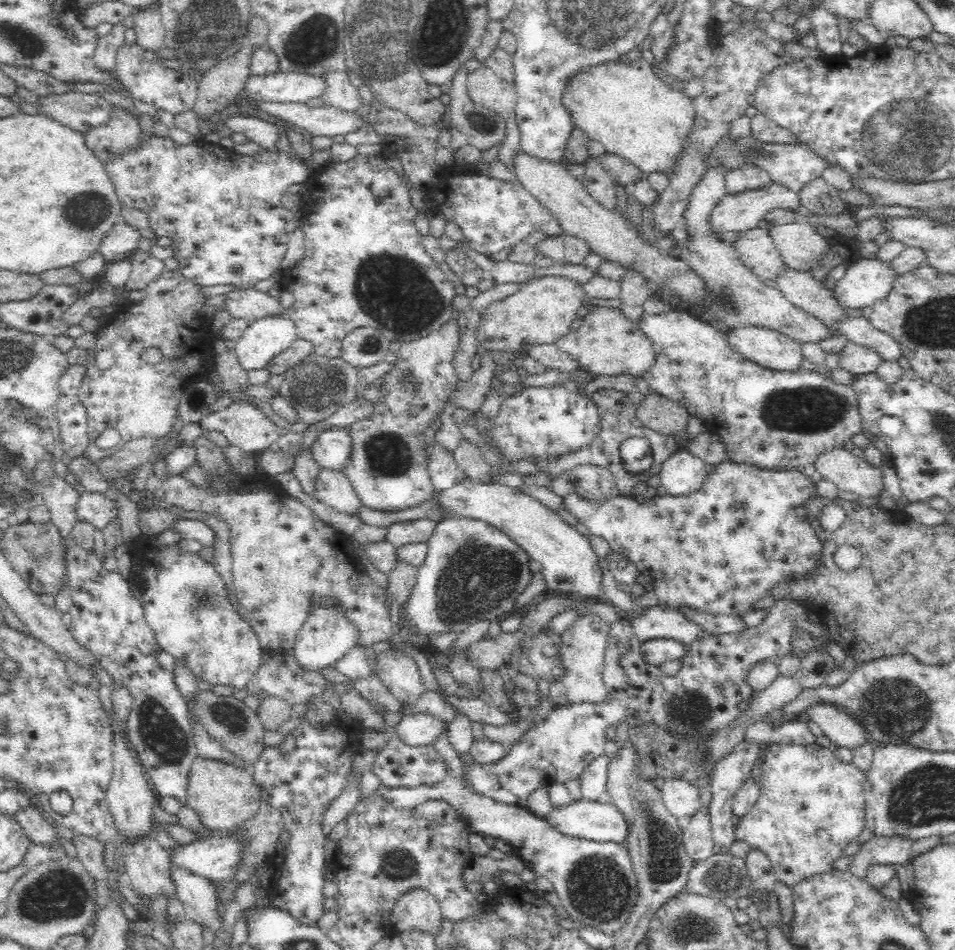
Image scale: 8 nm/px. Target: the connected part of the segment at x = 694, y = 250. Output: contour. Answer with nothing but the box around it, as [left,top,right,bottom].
[679,168,834,345]

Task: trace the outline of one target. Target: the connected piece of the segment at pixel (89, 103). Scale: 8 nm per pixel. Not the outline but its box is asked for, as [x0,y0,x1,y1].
[40,92,114,133]

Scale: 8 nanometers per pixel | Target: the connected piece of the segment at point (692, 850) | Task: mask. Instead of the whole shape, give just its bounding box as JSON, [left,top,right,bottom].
[682,808,713,862]

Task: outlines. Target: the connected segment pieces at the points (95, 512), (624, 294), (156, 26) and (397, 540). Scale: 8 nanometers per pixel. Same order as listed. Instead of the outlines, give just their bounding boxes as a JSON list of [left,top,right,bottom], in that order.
[[76,489,119,529],[619,270,653,324],[134,6,164,52],[386,518,436,549]]

